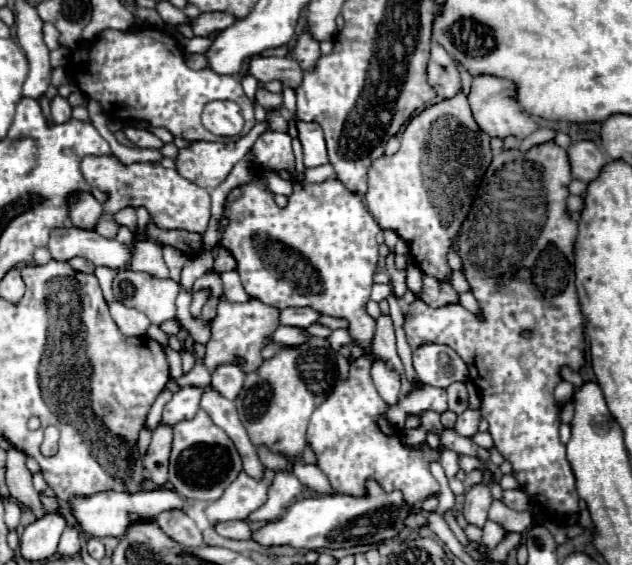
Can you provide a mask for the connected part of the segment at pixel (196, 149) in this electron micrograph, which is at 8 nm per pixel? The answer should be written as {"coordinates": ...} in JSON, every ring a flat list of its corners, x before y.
{"coordinates":[[264,121,264,123,256,123,254,129,252,129,248,135,240,137,238,141,228,141,228,143,226,143,226,141,222,141,222,143,196,141,196,143,192,143,188,149,180,149,180,153,178,153,178,157,176,157,176,169,178,169,178,173,180,173,182,177,186,177,188,181,196,183,198,187,204,187,204,189,212,191,212,189,216,189,216,187,228,177,228,173,232,171,232,167,246,155,246,151,254,145,256,137,258,137,260,133,264,133,264,131,266,131,266,121]]}

